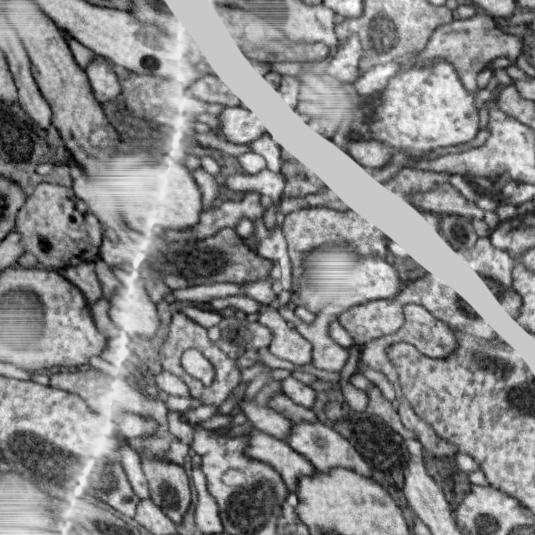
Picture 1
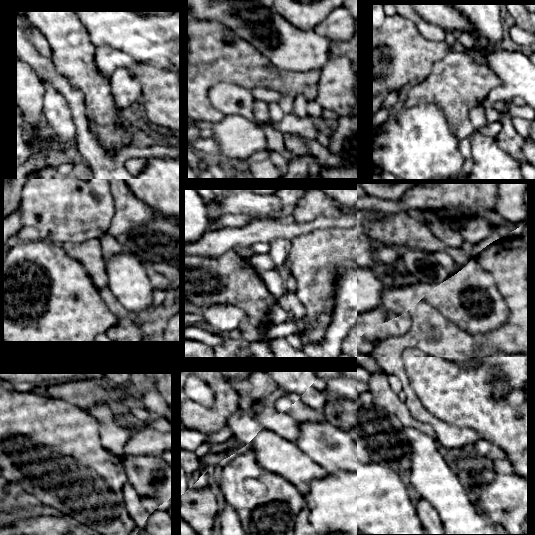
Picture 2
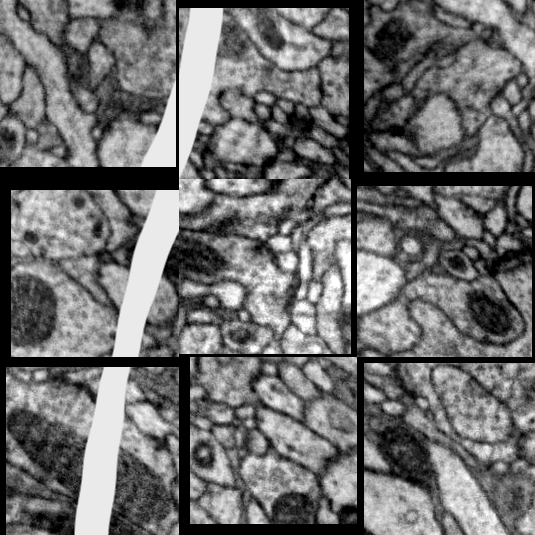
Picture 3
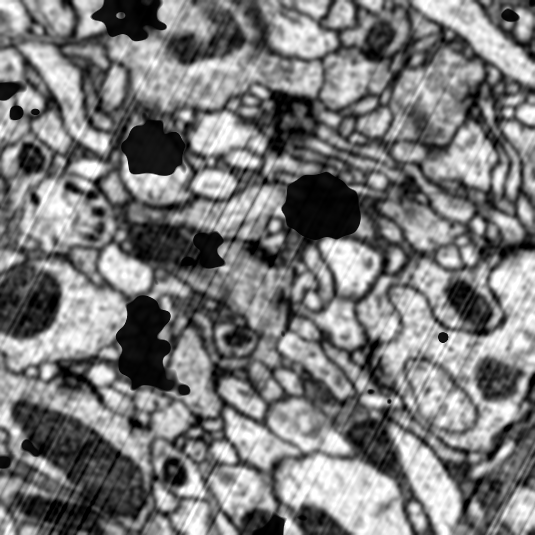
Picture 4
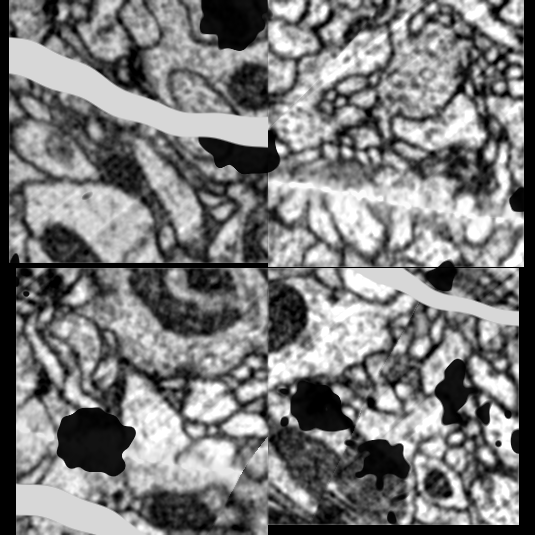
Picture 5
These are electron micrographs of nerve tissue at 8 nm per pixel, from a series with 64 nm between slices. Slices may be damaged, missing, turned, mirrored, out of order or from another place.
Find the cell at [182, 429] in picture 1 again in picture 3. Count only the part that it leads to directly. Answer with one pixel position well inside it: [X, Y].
[225, 435]

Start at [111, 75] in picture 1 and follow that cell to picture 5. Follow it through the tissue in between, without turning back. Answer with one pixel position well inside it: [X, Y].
[107, 371]

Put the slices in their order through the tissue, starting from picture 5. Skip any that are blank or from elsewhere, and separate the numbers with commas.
5, 4, 3, 2, 1

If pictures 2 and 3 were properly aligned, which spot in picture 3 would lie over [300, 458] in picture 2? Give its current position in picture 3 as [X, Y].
[321, 444]

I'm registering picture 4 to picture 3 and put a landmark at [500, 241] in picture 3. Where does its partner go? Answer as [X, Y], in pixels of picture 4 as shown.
[492, 232]

